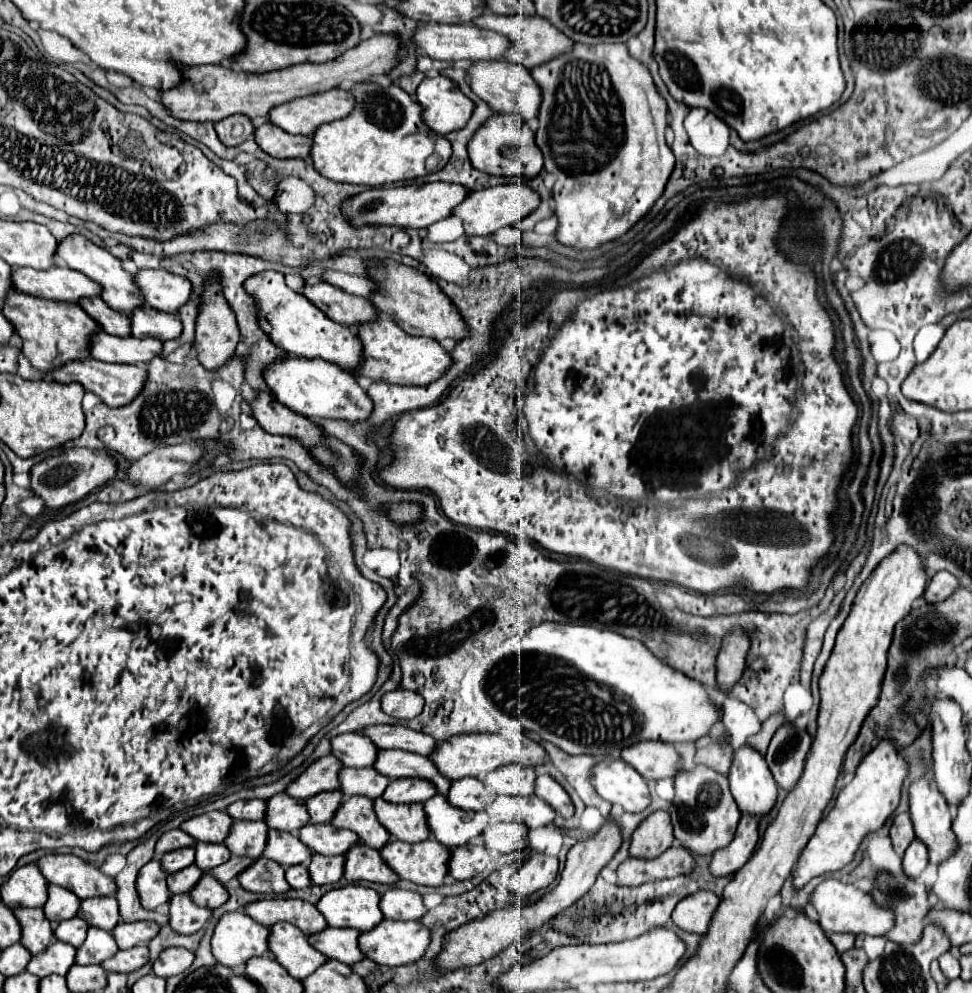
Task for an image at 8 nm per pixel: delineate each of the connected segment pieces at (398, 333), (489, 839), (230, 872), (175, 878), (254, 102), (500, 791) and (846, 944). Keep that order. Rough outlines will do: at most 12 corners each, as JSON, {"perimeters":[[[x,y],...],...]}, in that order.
{"perimeters":[[[379,313],[361,323],[355,373],[427,385],[451,367],[435,339],[407,335]],[[525,823],[491,825],[481,843],[495,853],[527,847]],[[233,855],[211,873],[221,883],[243,873],[255,859]],[[195,865],[167,877],[171,895],[189,893],[203,871]],[[375,35],[327,63],[271,73],[183,67],[159,91],[181,121],[271,107],[383,75],[399,37]],[[507,765],[485,777],[495,795],[533,795],[537,773]],[[839,935],[831,937],[837,953],[853,949],[853,935]]]}

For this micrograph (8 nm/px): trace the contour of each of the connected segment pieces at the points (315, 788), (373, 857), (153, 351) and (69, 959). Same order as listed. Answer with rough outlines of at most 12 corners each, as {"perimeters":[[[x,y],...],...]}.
{"perimeters":[[[337,757],[315,761],[287,795],[305,801],[337,791],[343,763]],[[367,847],[347,853],[347,881],[399,881],[381,853]],[[89,337],[91,357],[105,363],[145,363],[161,355],[159,339]],[[55,941],[33,955],[27,971],[37,977],[67,975],[75,947]]]}

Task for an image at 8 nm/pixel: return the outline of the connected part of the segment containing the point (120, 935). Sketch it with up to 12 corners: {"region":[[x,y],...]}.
{"region":[[121,921],[113,929],[119,949],[147,945],[159,935],[155,921]]}

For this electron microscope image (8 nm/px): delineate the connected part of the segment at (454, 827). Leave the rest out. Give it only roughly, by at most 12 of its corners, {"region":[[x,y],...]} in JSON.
{"region":[[441,795],[425,803],[433,837],[445,847],[475,841],[485,811],[459,811]]}

